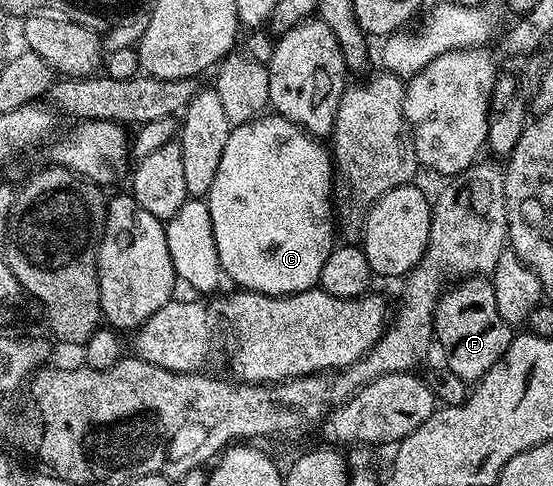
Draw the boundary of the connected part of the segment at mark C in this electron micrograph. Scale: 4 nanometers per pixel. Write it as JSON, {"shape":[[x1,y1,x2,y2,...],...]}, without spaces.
{"shape":[[265,113,258,119,232,128,230,141,226,141,226,153,222,153,222,161,218,161,218,174,214,177,214,185,210,185,206,202,210,209,210,221,214,221,214,245,218,245,221,272,227,278,229,275,237,288,257,291,260,295,293,295,311,291,319,284,322,265,326,265,326,257,330,257,334,246,333,156,329,148,320,143,323,142,302,130,297,123,275,113]]}

